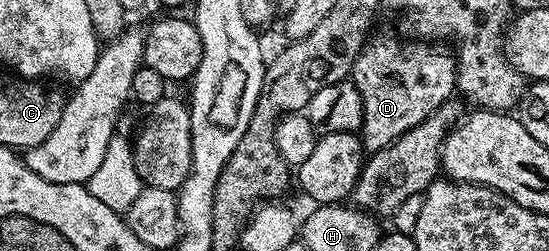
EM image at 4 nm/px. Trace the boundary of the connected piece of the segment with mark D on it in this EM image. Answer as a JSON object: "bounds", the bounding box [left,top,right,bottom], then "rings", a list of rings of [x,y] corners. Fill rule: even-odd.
{"bounds":[349,33,456,154],"rings":[[[383,33],[380,37],[372,36],[364,44],[363,52],[357,55],[357,59],[351,68],[349,80],[356,85],[360,93],[361,103],[363,104],[363,126],[361,128],[361,140],[363,148],[368,154],[381,151],[389,147],[398,137],[405,135],[417,123],[429,119],[433,111],[437,111],[449,100],[452,100],[456,92],[455,83],[455,59],[450,52],[430,53],[426,49],[426,44],[411,43],[408,49],[403,49],[403,45],[395,37]]]}

